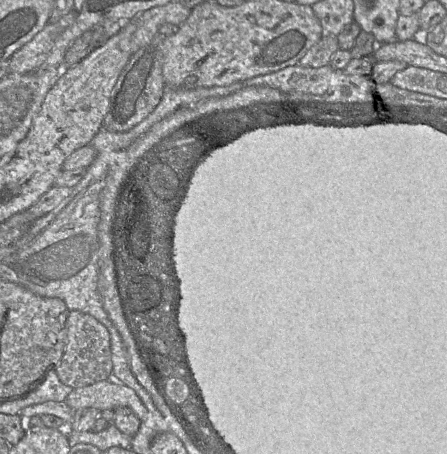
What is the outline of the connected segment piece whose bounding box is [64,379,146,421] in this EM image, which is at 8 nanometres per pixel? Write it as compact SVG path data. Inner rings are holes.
M113 379L75 388L64 401L73 411L84 408L103 411L128 407L141 421L146 417L146 407L136 392Z

